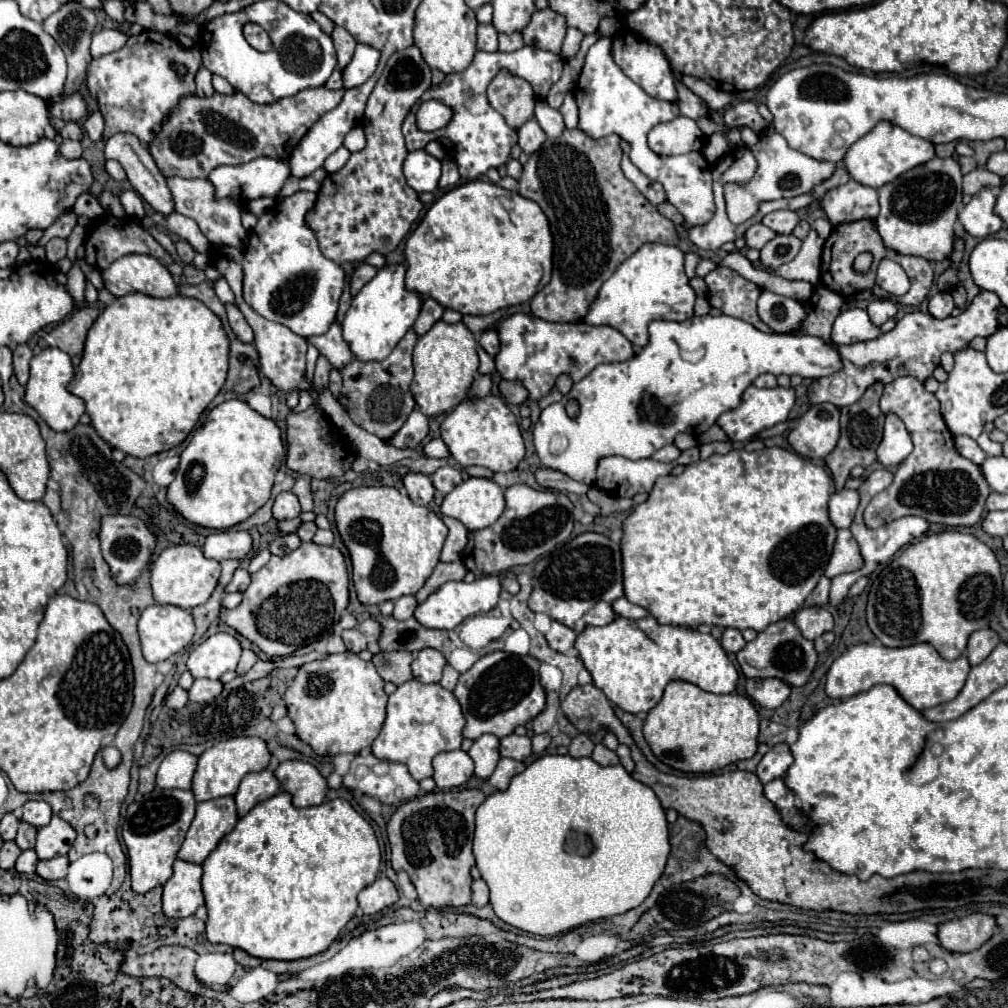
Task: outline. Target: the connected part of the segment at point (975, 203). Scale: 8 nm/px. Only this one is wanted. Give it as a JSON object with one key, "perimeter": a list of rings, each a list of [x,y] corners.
{"perimeter":[[[987,187],[975,193],[973,199],[959,211],[959,221],[969,235],[985,239],[1003,227],[1003,219],[993,211],[995,203],[997,195]]]}

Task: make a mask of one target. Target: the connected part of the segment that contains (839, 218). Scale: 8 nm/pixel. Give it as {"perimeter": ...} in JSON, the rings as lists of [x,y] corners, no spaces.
{"perimeter":[[[849,179],[849,183],[835,187],[833,191],[827,191],[819,205],[827,213],[833,227],[859,219],[875,219],[879,215],[877,191],[857,183],[855,179]]]}

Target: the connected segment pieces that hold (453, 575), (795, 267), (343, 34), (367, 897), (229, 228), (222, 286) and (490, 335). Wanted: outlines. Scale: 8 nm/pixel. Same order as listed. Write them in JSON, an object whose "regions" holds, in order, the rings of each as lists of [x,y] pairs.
{"regions":[[[[455,561],[455,563],[439,563],[433,571],[433,575],[425,581],[425,585],[415,593],[415,599],[419,603],[423,603],[437,587],[441,587],[441,583],[447,583],[447,581],[461,581],[465,577],[467,569],[463,567],[461,561]]],[[[811,229],[809,235],[803,239],[803,247],[801,247],[799,255],[793,261],[777,267],[775,273],[785,279],[803,279],[803,281],[809,281],[811,285],[817,285],[823,243],[825,241],[817,235],[817,231]]],[[[335,27],[333,31],[333,43],[337,49],[337,59],[339,59],[339,69],[343,71],[349,65],[349,59],[353,59],[353,51],[357,41],[351,37],[351,33],[347,33],[343,27]]],[[[381,875],[375,883],[367,885],[361,893],[359,893],[359,907],[363,909],[365,915],[373,915],[379,913],[381,909],[393,905],[399,899],[399,893],[395,889],[395,885]]],[[[167,177],[167,187],[173,195],[175,211],[191,217],[197,221],[203,235],[213,245],[233,245],[233,247],[245,247],[247,245],[247,231],[241,225],[241,209],[233,203],[233,199],[217,199],[213,191],[213,183],[209,179],[181,179],[181,177]]],[[[223,277],[217,279],[217,281],[213,283],[213,287],[215,287],[217,297],[219,297],[223,303],[233,303],[233,291],[229,289],[229,285],[227,285],[227,281],[225,281]]],[[[487,329],[487,331],[483,331],[481,337],[479,337],[479,343],[481,343],[481,347],[483,347],[491,357],[497,355],[499,345],[501,345],[501,343],[499,343],[499,335],[497,335],[495,329]]]]}

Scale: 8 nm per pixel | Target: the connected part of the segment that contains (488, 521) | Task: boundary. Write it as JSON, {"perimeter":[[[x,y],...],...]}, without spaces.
{"perimeter":[[[469,477],[443,501],[441,513],[459,519],[469,531],[493,525],[505,509],[503,489],[493,479]]]}

